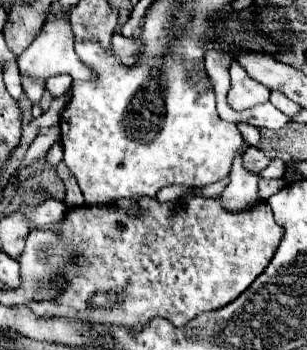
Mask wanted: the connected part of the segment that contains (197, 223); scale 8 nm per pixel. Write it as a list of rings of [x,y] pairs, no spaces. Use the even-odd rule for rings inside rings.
[[[188,197],[184,203],[158,203],[156,199],[138,199],[144,209],[142,217],[132,217],[114,205],[78,207],[66,213],[60,235],[72,239],[80,249],[82,263],[70,285],[52,301],[30,301],[30,311],[38,317],[66,317],[104,327],[126,327],[138,333],[154,317],[168,319],[174,327],[184,327],[190,319],[226,307],[242,295],[252,281],[268,267],[278,243],[282,227],[274,223],[268,203],[252,207],[244,213],[224,211],[216,199]]]

